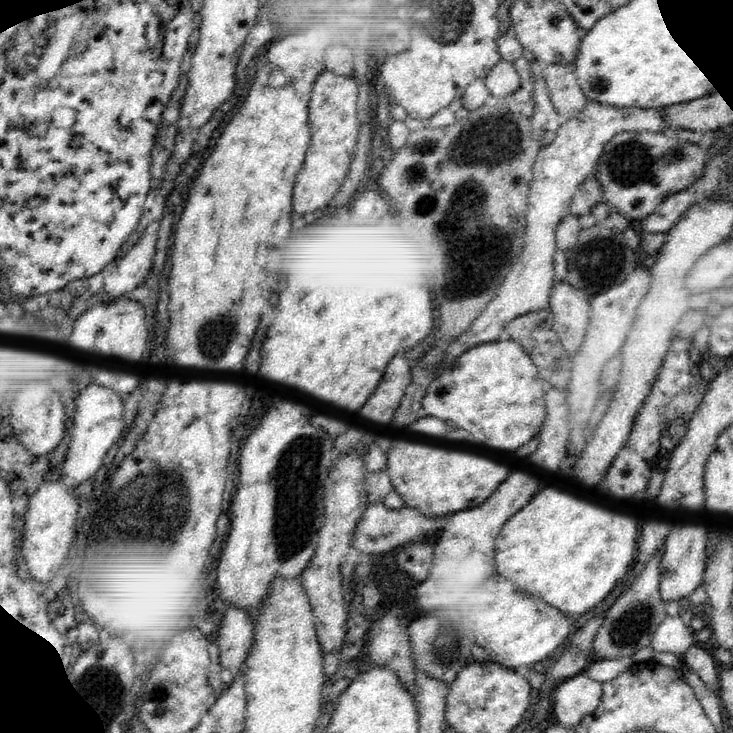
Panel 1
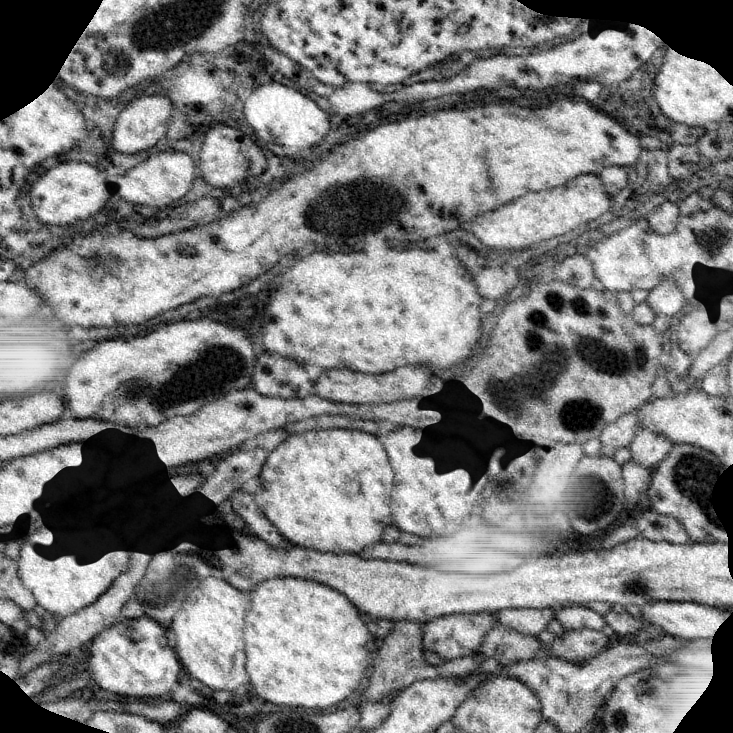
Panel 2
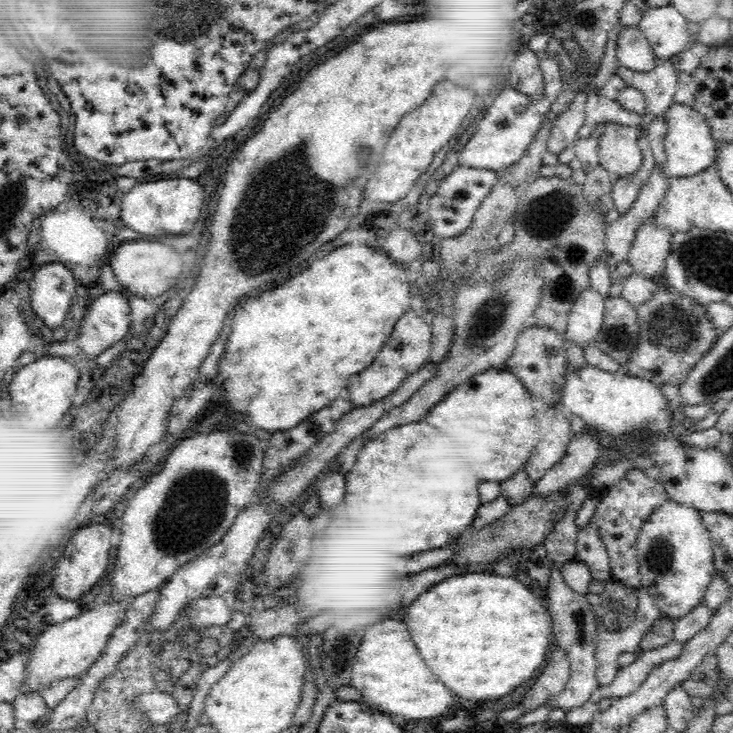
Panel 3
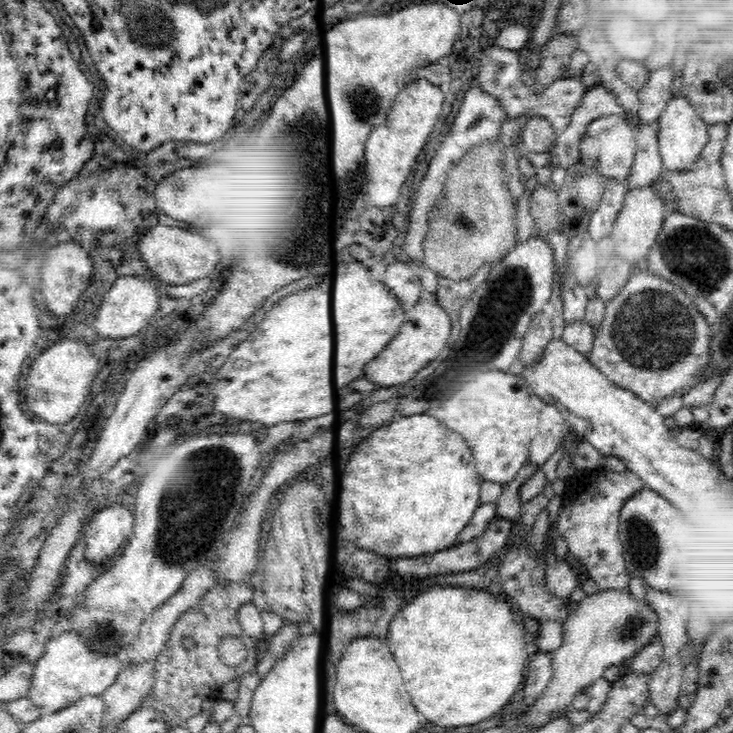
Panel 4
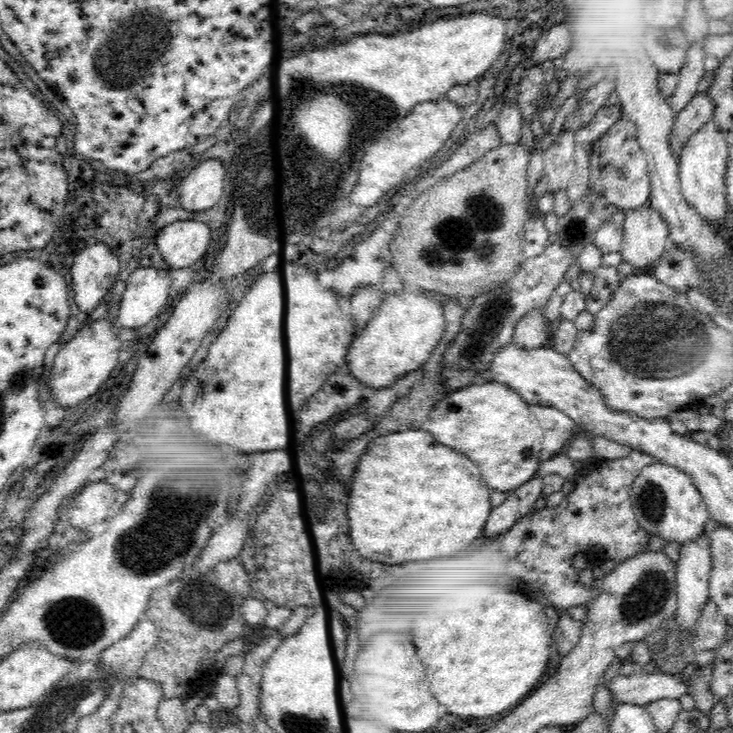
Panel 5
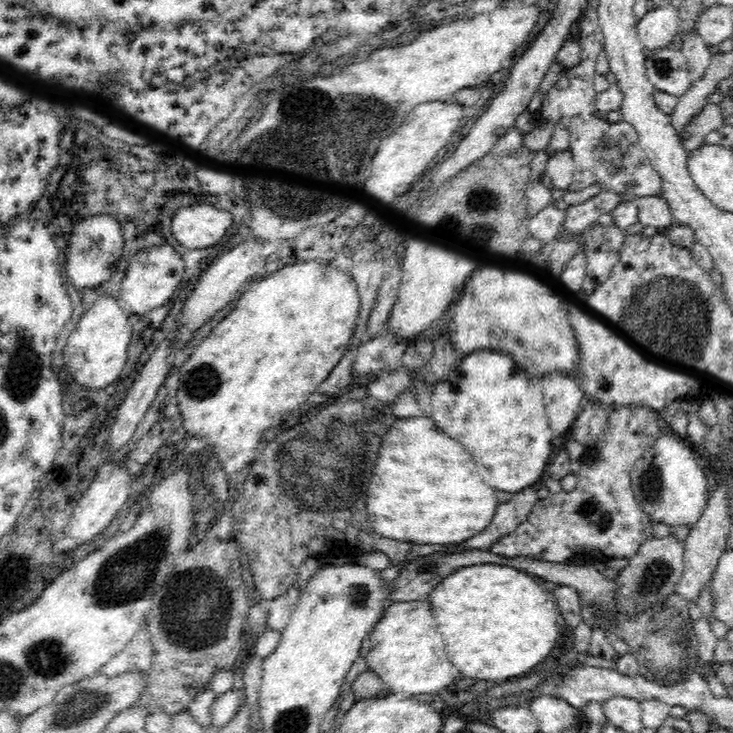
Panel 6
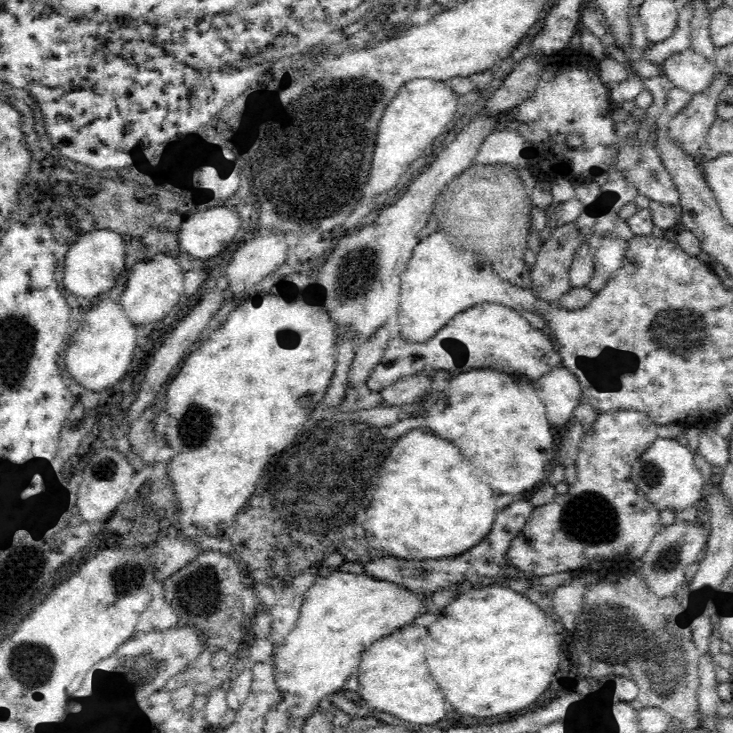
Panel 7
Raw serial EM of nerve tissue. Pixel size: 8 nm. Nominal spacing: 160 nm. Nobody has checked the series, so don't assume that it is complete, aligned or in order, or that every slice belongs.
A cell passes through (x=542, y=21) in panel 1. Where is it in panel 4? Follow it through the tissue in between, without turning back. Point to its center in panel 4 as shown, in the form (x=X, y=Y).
(x=683, y=135)

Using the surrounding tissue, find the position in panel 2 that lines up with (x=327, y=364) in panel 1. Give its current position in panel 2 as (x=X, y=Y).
(x=370, y=324)

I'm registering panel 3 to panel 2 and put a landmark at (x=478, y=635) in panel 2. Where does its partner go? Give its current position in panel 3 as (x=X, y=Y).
(x=614, y=519)

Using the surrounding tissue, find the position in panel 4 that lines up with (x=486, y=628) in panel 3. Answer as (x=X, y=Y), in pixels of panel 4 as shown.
(x=458, y=648)

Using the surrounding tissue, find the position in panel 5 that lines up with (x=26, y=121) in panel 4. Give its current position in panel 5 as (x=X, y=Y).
(x=7, y=155)

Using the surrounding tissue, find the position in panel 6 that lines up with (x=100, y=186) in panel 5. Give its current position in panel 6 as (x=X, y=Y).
(x=97, y=157)

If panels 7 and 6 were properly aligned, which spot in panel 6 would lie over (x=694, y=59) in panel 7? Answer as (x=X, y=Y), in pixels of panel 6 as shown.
(x=691, y=67)

